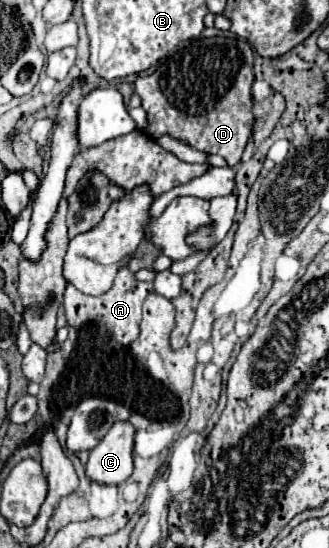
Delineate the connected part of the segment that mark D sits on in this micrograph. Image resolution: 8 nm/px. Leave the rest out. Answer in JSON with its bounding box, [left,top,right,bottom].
[136,37,252,167]

